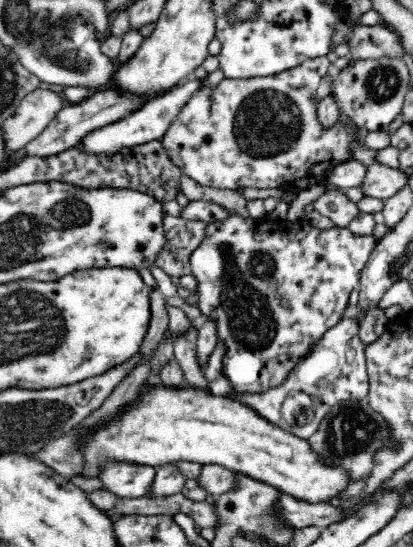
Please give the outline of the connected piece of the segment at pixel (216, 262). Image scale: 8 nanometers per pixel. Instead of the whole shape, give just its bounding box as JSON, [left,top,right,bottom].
[190,215,376,393]

